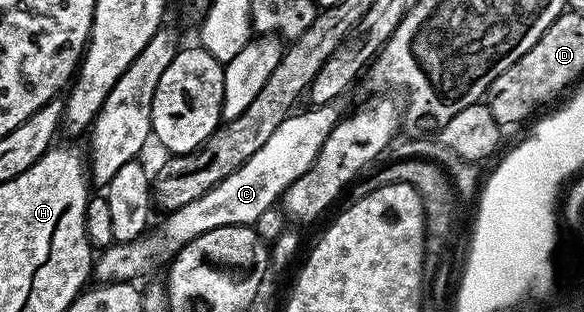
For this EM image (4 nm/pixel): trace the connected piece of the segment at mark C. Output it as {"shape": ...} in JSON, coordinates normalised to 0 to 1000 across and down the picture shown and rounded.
{"shape":[[[589,311],[567,321],[551,340],[531,337],[529,353],[503,359],[471,410],[471,426],[396,564],[375,577],[368,603],[348,615],[341,641],[313,654],[313,667],[291,673],[281,689],[276,728],[269,740],[252,744],[243,763],[223,776],[195,776],[192,788],[171,804],[163,827],[163,891],[168,907],[228,904],[247,885],[267,853],[281,856],[303,824],[303,811],[327,769],[361,744],[361,731],[390,724],[433,724],[435,712],[457,679],[457,667],[483,644],[488,609],[498,603],[529,538],[539,526],[555,452],[572,401],[582,391],[592,362]]]}

